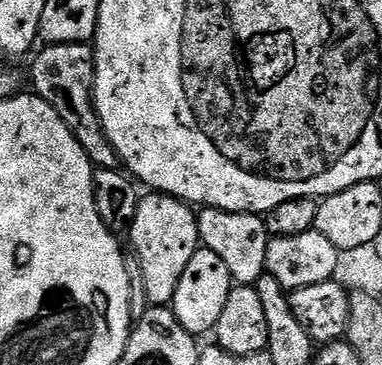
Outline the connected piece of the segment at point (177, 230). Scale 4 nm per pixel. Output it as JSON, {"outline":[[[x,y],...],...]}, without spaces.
{"outline":[[[146,194],[139,199],[136,218],[128,230],[133,255],[140,262],[144,274],[146,302],[150,306],[170,306],[174,303],[176,286],[188,270],[188,262],[198,253],[198,217],[195,209],[175,196]]]}

